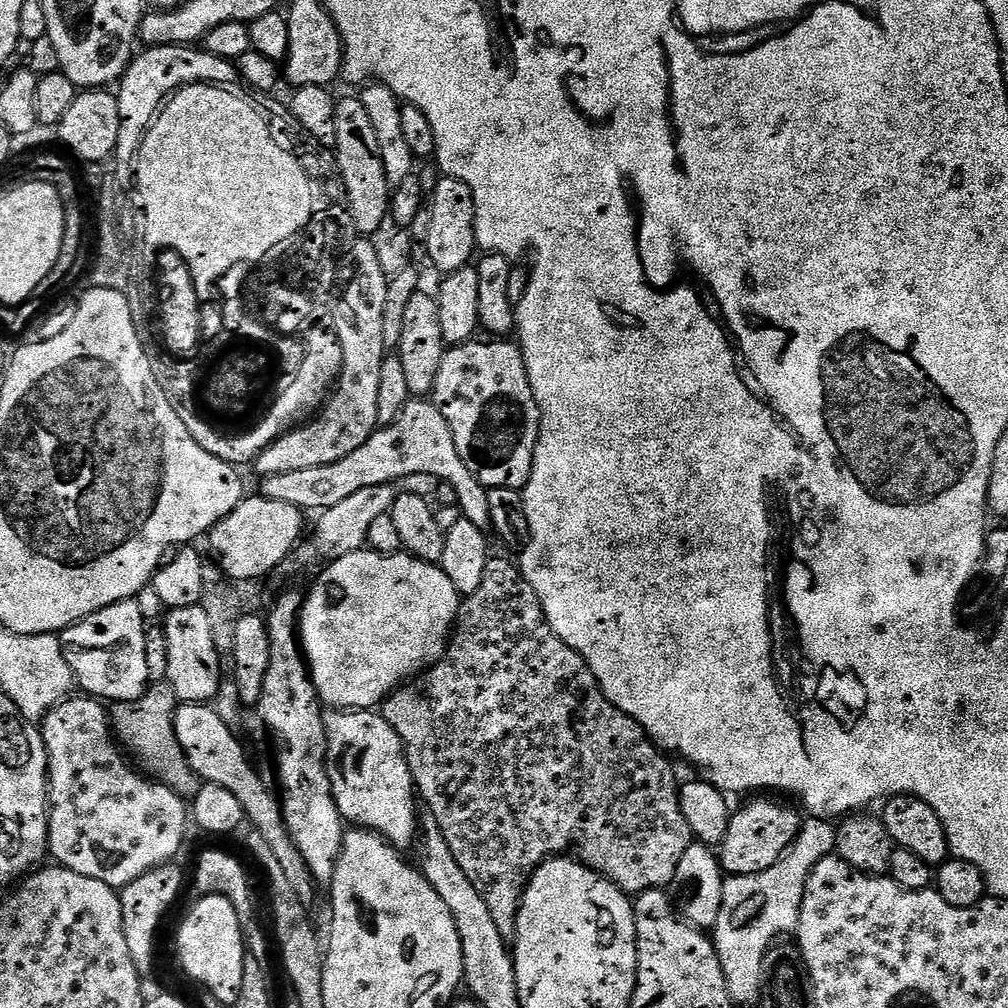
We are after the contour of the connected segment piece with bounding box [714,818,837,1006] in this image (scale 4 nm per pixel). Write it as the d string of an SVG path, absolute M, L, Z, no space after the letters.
M822 818L805 819L796 836L795 843L785 852L774 866L749 876L728 876L722 890L722 910L718 910L718 922L714 929L714 943L718 962L722 966L722 974L726 978L726 990L730 994L733 1005L752 1004L761 999L764 990L764 959L768 949L783 932L795 933L800 925L802 898L806 890L809 872L822 858L831 855L836 849L837 827Z

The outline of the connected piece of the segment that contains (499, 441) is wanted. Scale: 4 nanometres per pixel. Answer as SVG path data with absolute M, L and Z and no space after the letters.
M473 338L467 344L457 344L445 351L442 360L442 370L439 371L438 378L436 379L434 403L438 410L442 410L442 418L446 418L446 422L454 434L454 446L458 446L458 454L461 455L462 462L466 462L470 474L474 474L474 478L478 478L478 482L482 482L487 489L515 488L520 490L523 489L524 485L528 483L528 479L532 476L532 463L536 457L536 443L540 437L540 407L534 398L534 390L530 386L530 378L528 377L526 362L524 361L524 350L520 347L519 343L513 342L508 338L480 339Z

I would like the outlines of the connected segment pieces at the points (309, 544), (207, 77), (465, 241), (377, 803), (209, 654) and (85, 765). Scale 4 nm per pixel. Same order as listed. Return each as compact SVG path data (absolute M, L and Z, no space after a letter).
M379 484L366 490L358 490L358 494L350 494L350 498L338 502L338 506L323 509L319 513L320 525L313 530L312 537L310 532L291 557L290 565L292 564L293 570L300 572L303 568L319 569L338 558L346 558L346 554L361 551L367 545L371 524L391 513L397 495L397 489L393 485Z
M167 44L166 46L148 46L133 59L128 68L124 71L124 77L118 81L118 89L115 93L118 102L118 114L120 125L118 126L118 146L114 153L114 161L120 168L131 169L136 162L136 155L140 153L140 147L144 141L144 135L148 133L160 109L172 99L175 92L191 84L213 84L215 88L227 88L236 90L241 87L240 69L231 60L223 60L214 54L204 51L200 46L189 46L187 44Z
M444 176L430 192L430 224L427 240L427 259L432 259L434 267L440 274L457 272L469 267L478 252L476 243L476 207L474 194L466 182L456 180L453 176Z
M328 710L323 717L328 743L328 777L341 817L349 825L375 832L397 850L405 850L415 840L417 843L418 796L404 757L404 744L394 726L376 710Z
M201 606L173 608L163 617L162 627L168 647L168 678L177 701L185 704L208 704L219 692L220 666L214 646L213 631L206 610Z
M87 694L69 696L61 704L55 704L46 713L42 721L42 731L44 733L44 745L48 751L48 850L51 859L56 859L53 861L59 867L74 870L74 874L86 874L86 878L98 878L98 882L106 882L106 886L119 890L130 882L134 882L134 878L142 878L142 874L146 874L151 868L160 868L162 865L177 859L175 856L179 854L180 847L184 844L184 831L187 830L188 824L190 828L189 805L181 796L174 794L174 790L170 790L164 784L141 774L131 763L128 765L124 761L125 753L121 751L114 739L109 709L99 699Z

